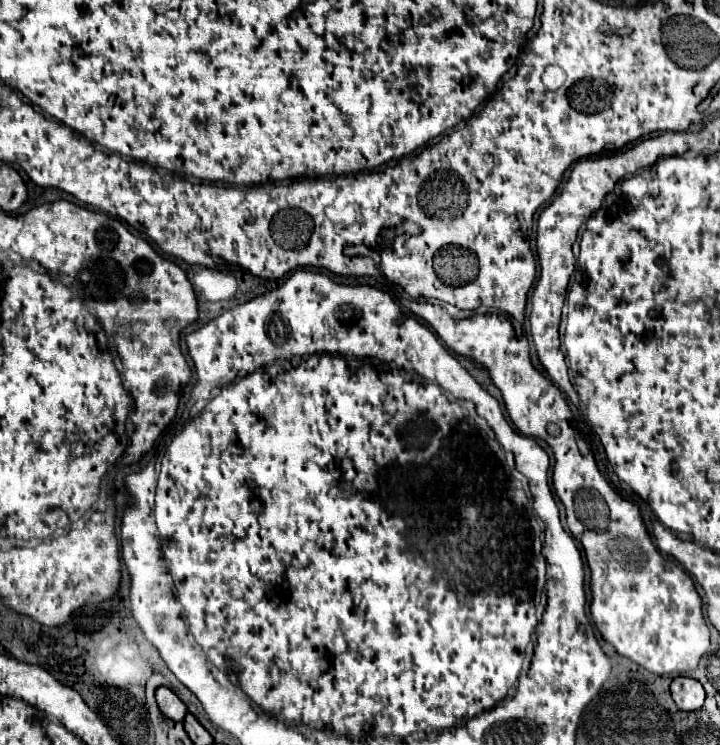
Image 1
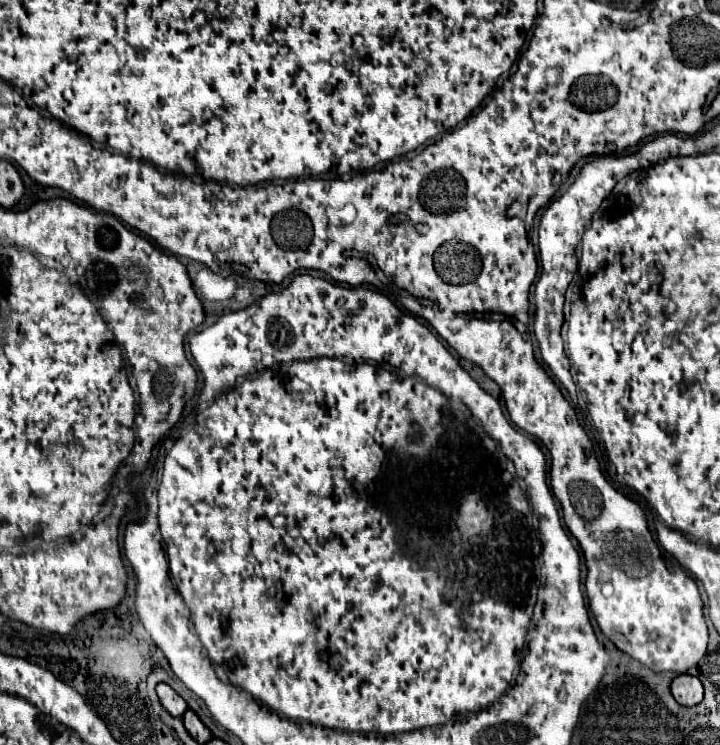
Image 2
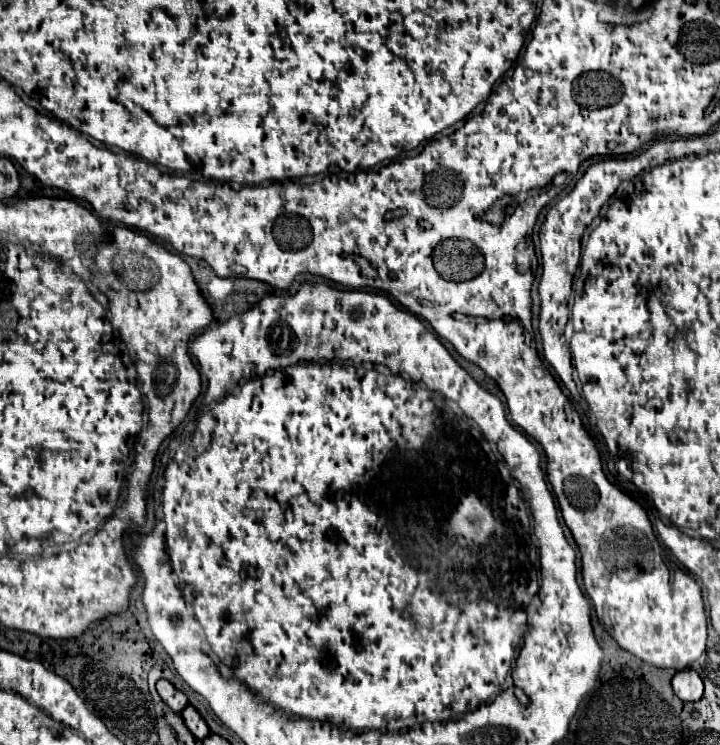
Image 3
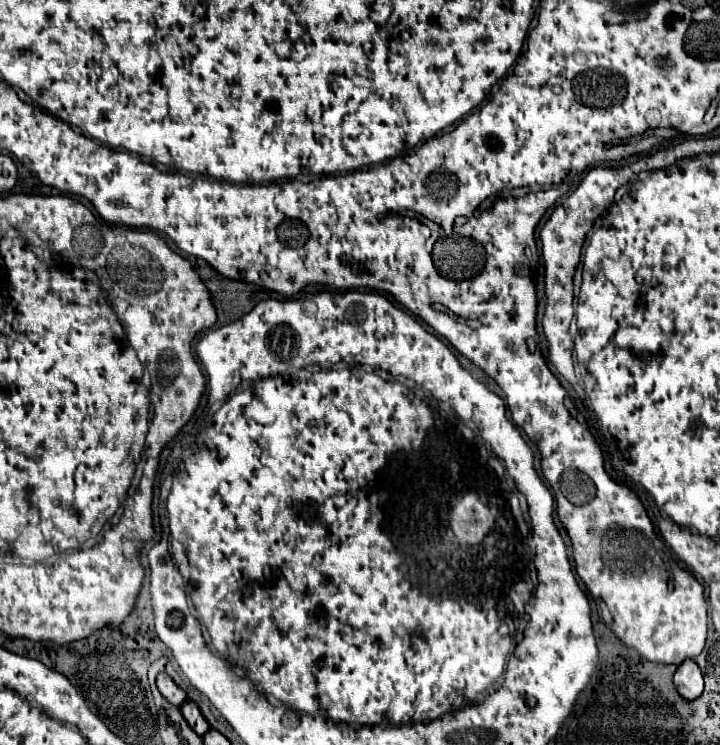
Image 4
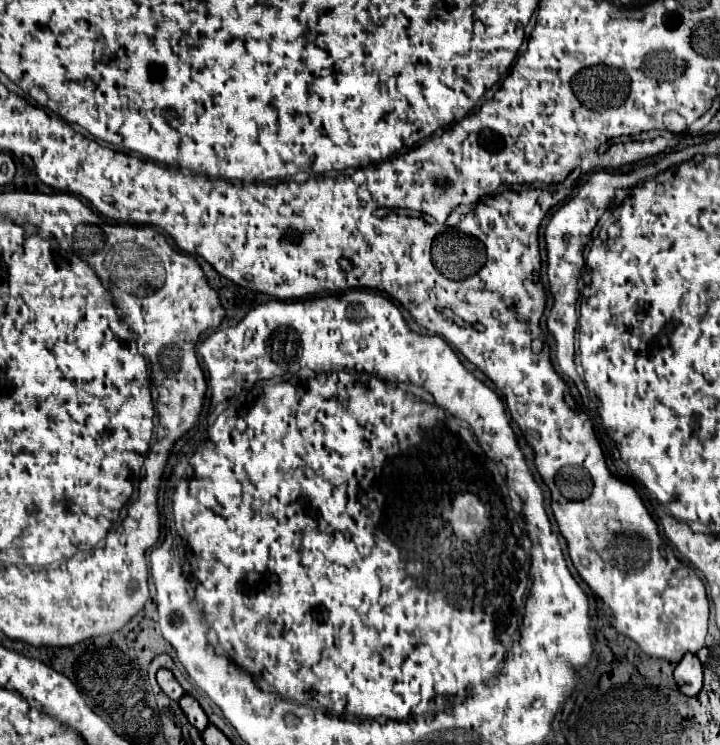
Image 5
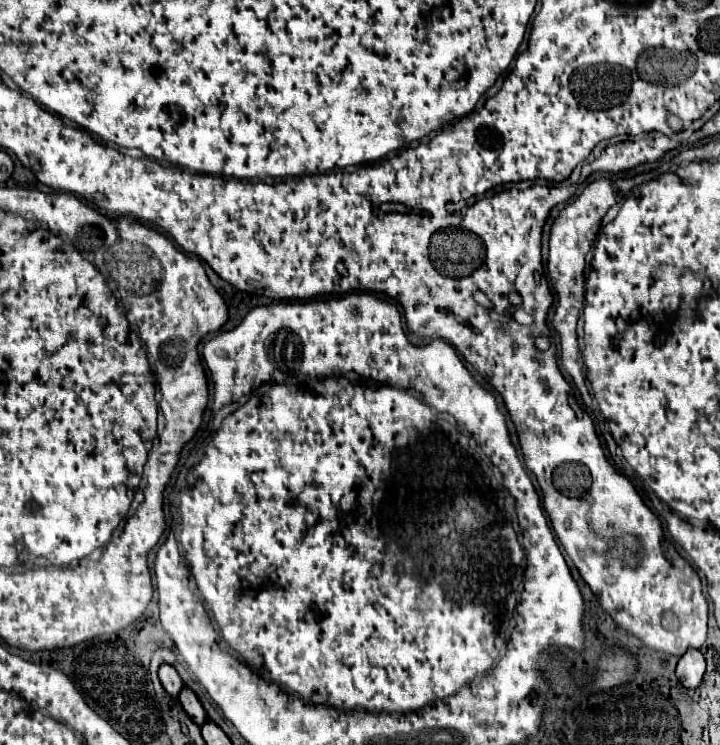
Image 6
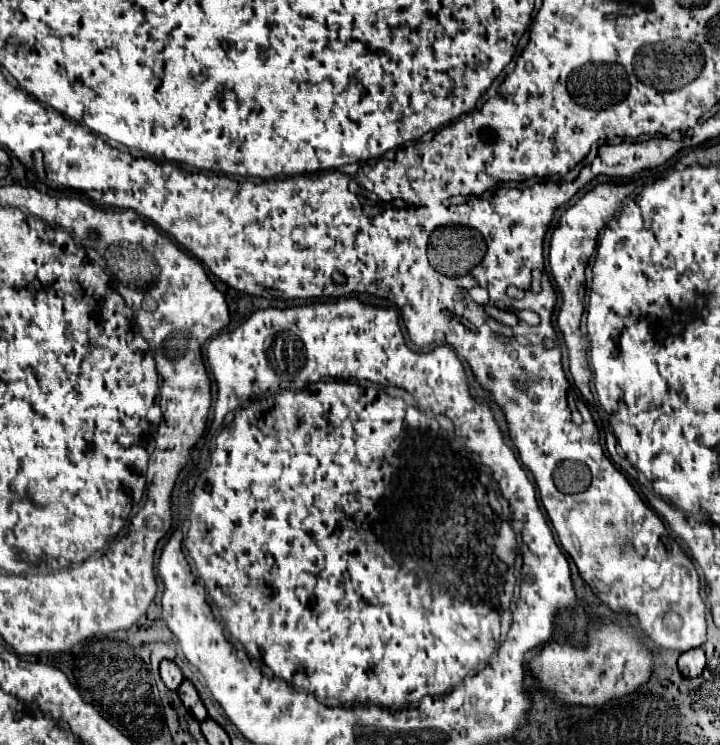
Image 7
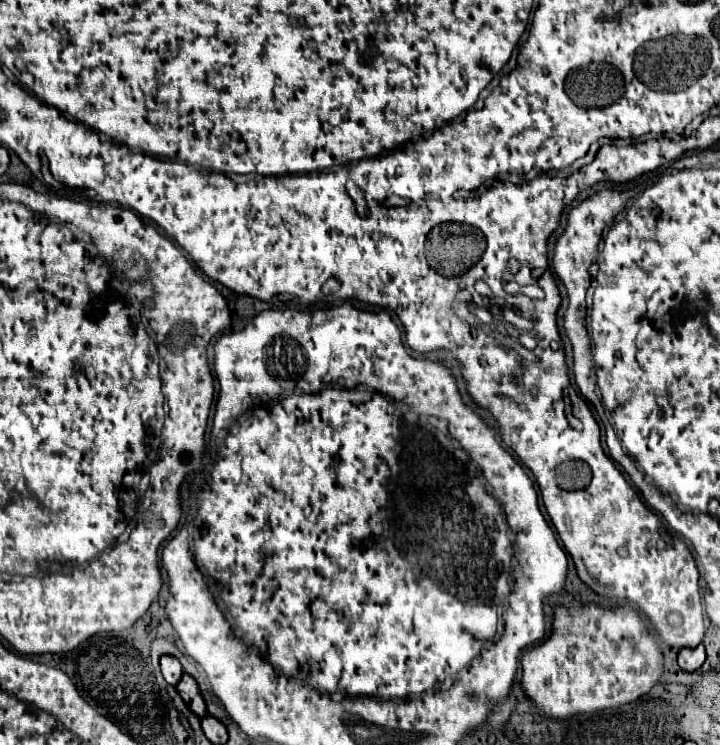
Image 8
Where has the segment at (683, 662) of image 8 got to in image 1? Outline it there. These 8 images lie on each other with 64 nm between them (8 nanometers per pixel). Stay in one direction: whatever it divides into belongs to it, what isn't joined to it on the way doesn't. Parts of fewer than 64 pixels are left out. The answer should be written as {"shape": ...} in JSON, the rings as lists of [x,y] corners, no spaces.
{"shape":[[[678,676],[672,680],[672,698],[680,710],[698,710],[704,704],[704,688],[698,680],[688,676]]]}

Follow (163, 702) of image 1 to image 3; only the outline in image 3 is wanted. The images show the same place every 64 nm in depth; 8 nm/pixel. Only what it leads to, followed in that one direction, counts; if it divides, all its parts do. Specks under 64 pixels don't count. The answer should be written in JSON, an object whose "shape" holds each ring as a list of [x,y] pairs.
{"shape":[[[158,680],[158,682],[156,682],[156,690],[158,690],[160,698],[162,698],[174,712],[182,712],[182,710],[186,708],[186,704],[188,704],[186,696],[184,696],[180,690],[176,690],[168,680]]]}

